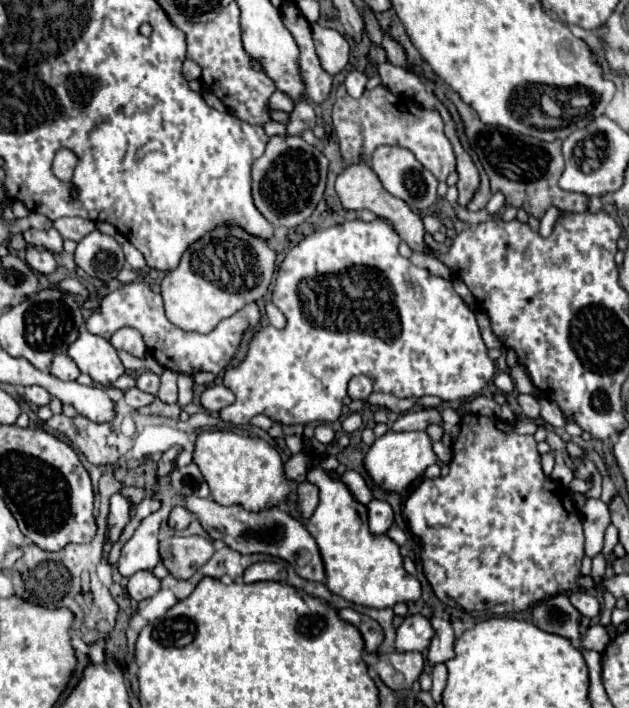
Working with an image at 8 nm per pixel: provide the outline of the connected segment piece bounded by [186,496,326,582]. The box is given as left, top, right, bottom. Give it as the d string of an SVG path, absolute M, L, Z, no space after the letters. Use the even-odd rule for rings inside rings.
M190 496L186 498L186 508L198 516L200 524L204 526L204 530L210 534L212 540L222 540L224 544L228 544L232 550L238 550L240 554L262 552L262 554L282 558L294 566L298 576L312 582L324 582L326 578L324 562L314 536L306 530L302 522L292 518L288 512L280 510L280 506L274 506L270 510L260 510L260 512L248 512L238 504L220 506L212 498Z

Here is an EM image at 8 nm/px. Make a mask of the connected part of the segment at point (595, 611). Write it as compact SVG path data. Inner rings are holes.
M572 590L570 592L570 600L572 604L588 618L596 618L600 614L600 602L594 594L590 592L582 592L582 590Z

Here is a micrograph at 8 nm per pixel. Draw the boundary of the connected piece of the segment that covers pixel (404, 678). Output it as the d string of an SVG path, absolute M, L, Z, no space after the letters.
M392 652L378 658L374 666L388 688L412 688L424 670L420 652Z

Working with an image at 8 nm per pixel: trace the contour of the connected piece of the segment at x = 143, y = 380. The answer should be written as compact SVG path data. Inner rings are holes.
M142 372L136 382L138 382L140 390L144 390L148 394L154 394L154 396L156 396L156 392L160 388L160 376L154 374L154 372Z

